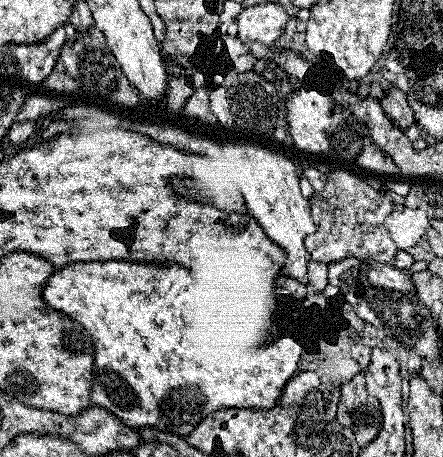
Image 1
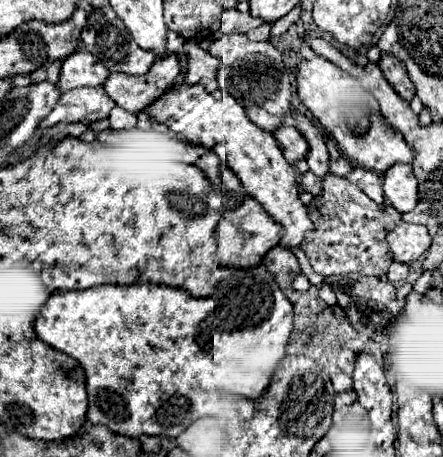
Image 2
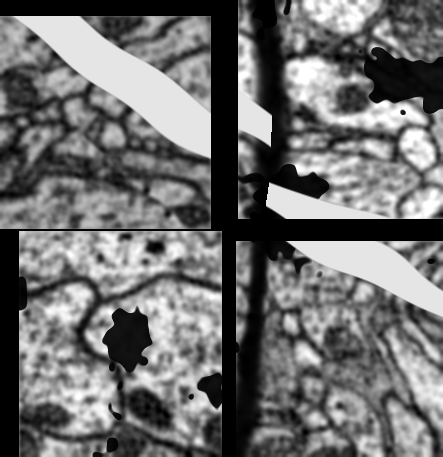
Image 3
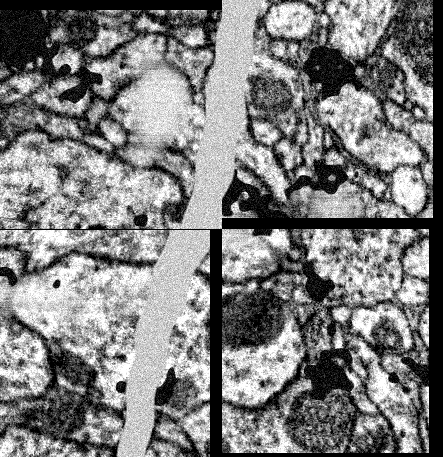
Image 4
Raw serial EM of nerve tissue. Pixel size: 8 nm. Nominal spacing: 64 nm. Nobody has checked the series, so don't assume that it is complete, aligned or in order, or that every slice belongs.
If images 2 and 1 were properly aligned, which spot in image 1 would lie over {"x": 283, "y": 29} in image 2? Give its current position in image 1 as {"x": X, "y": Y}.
{"x": 276, "y": 57}

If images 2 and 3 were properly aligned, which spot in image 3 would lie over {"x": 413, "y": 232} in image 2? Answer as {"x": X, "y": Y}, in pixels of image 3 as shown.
{"x": 426, "y": 192}

